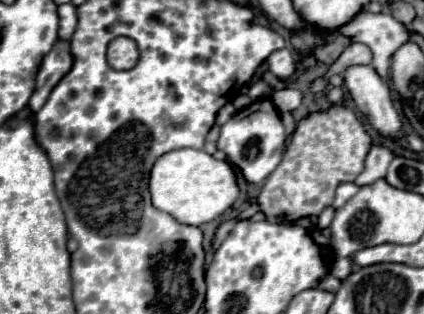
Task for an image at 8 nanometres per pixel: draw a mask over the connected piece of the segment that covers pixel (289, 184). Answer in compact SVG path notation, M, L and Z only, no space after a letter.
M337 104L325 112L311 114L297 124L285 156L275 172L267 178L259 206L269 222L287 222L303 216L319 216L319 212L333 204L335 188L341 182L353 182L365 164L371 148L371 138L353 110Z

